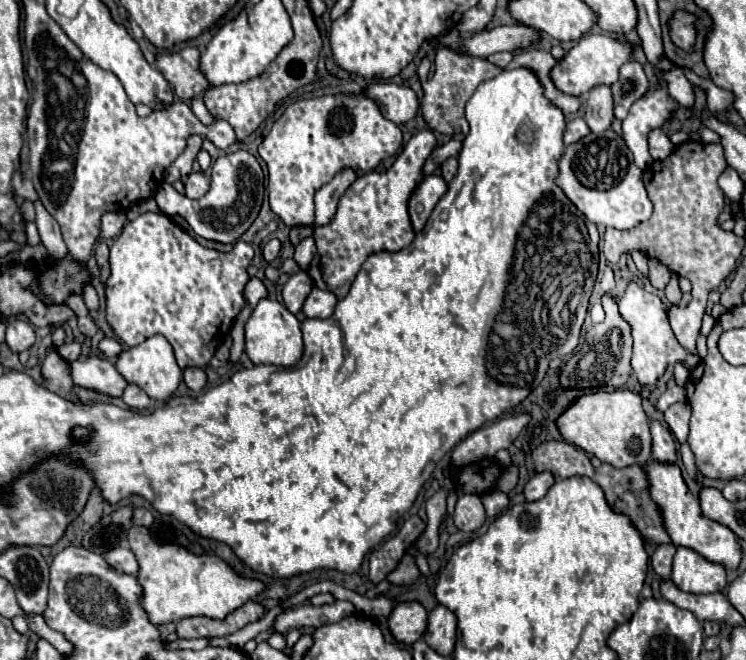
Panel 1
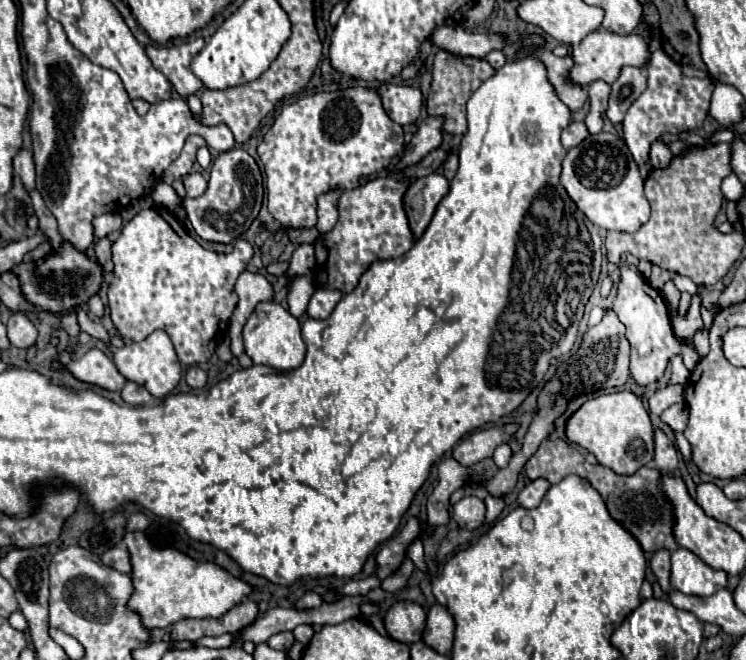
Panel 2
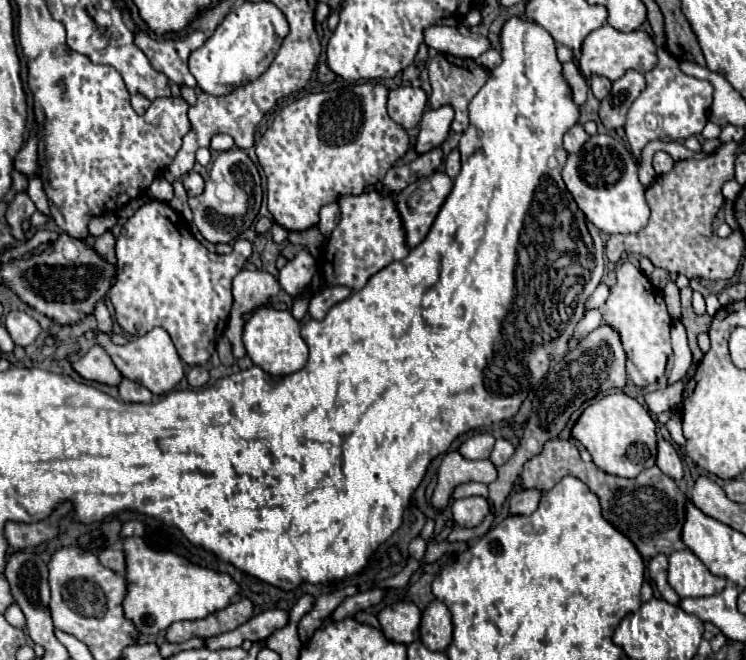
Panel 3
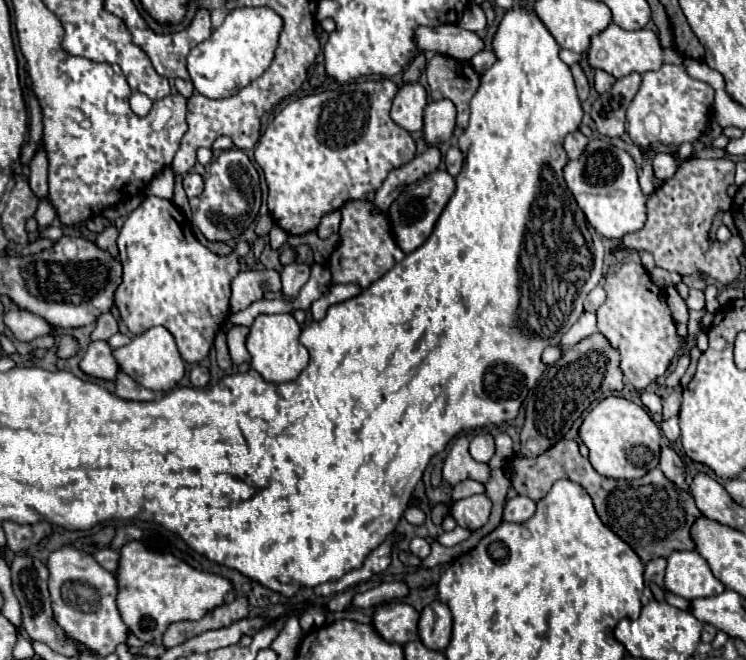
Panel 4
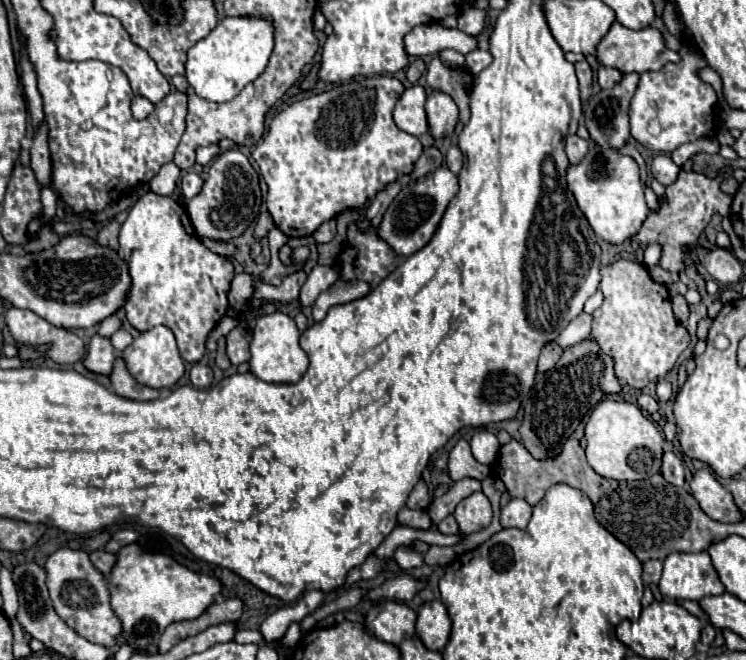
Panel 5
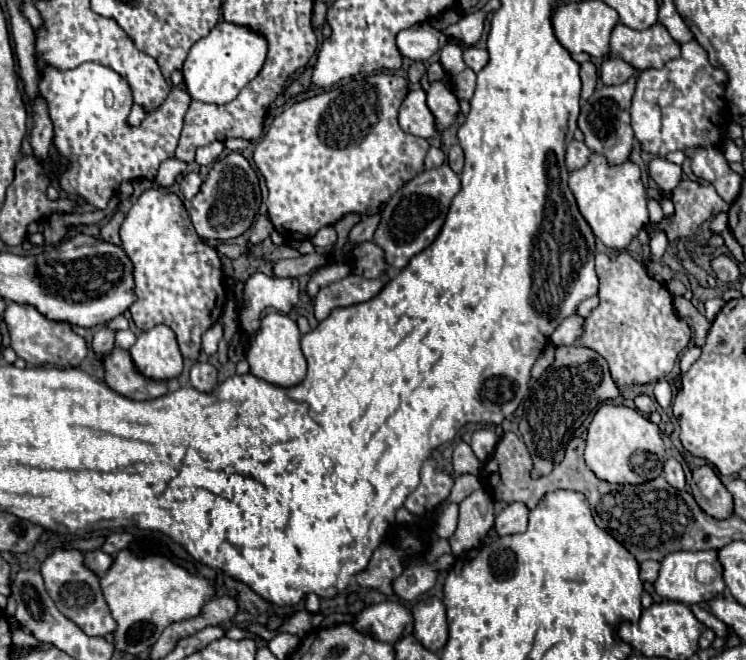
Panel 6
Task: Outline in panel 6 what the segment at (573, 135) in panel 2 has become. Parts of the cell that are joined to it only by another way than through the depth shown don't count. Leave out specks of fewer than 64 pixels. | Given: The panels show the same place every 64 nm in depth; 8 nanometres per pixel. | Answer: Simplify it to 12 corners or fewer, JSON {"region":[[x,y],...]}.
{"region":[[572,140],[566,150],[566,168],[574,172],[588,164],[592,152],[584,142]]}

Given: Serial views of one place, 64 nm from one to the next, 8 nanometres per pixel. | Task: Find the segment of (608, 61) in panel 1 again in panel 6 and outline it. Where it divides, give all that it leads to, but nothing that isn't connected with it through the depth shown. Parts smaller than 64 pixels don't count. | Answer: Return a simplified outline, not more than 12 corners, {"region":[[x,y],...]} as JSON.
{"region":[[616,24],[610,46],[638,70],[662,68],[680,44],[662,24]]}

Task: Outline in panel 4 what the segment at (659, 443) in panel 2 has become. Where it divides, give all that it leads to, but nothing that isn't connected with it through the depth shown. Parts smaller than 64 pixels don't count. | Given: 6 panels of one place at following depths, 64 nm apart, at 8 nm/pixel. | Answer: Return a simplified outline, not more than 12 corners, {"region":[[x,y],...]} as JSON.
{"region":[[662,448],[660,470],[676,486],[684,484],[684,462]]}

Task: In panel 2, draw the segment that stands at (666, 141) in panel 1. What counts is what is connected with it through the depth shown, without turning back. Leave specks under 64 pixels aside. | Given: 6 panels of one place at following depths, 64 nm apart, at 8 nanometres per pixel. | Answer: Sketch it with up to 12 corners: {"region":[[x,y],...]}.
{"region":[[656,140],[650,148],[650,164],[666,168],[672,152],[664,142]]}

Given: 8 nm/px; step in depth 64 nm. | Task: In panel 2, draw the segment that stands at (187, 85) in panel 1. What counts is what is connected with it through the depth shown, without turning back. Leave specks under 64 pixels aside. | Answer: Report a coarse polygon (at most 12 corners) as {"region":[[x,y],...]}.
{"region":[[204,38],[144,46],[146,56],[186,98],[202,90],[190,62]]}

